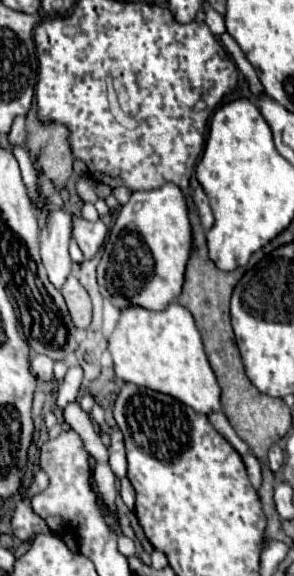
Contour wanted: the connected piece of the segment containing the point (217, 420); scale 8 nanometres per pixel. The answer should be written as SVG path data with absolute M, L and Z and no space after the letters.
M215 411L215 413L209 413L207 415L209 417L209 421L211 421L211 425L237 449L237 453L239 455L245 455L245 453L249 453L249 447L247 447L247 443L243 443L239 437L237 437L237 433L233 431L233 427L229 425L229 421L227 421L227 417L225 417L225 413L223 411Z

